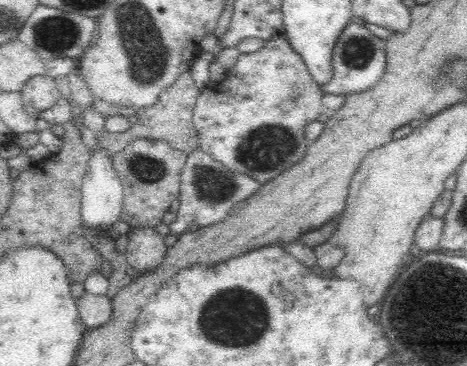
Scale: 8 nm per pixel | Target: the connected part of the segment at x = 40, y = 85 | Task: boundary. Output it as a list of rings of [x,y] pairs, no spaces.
[[[32,77],[24,87],[22,87],[22,99],[26,107],[34,107],[36,111],[44,113],[50,107],[54,107],[60,101],[62,91],[58,89],[56,81],[52,77]]]

